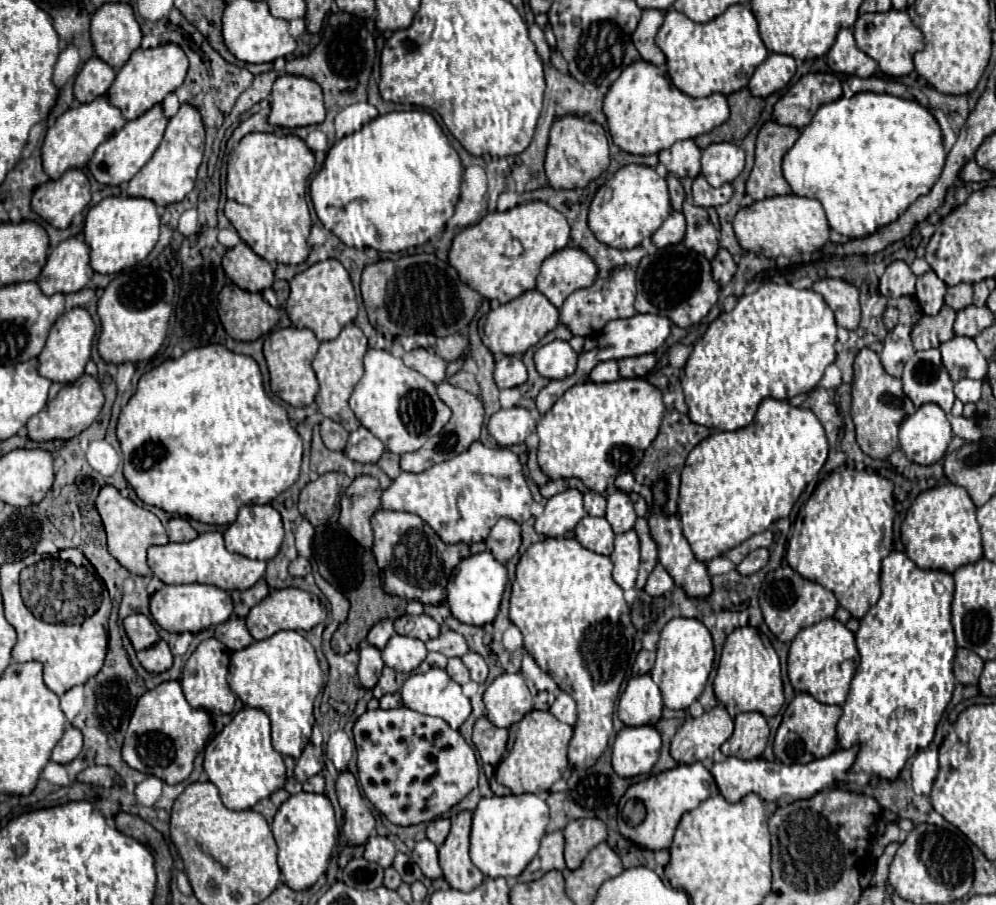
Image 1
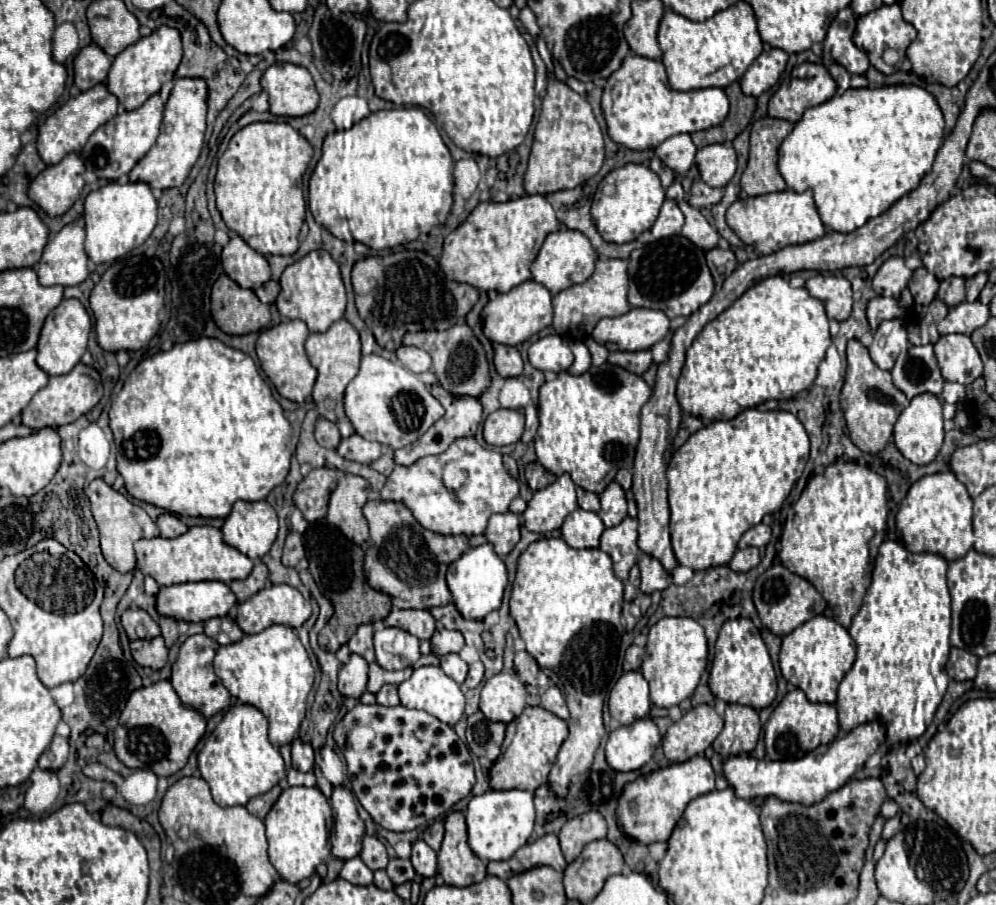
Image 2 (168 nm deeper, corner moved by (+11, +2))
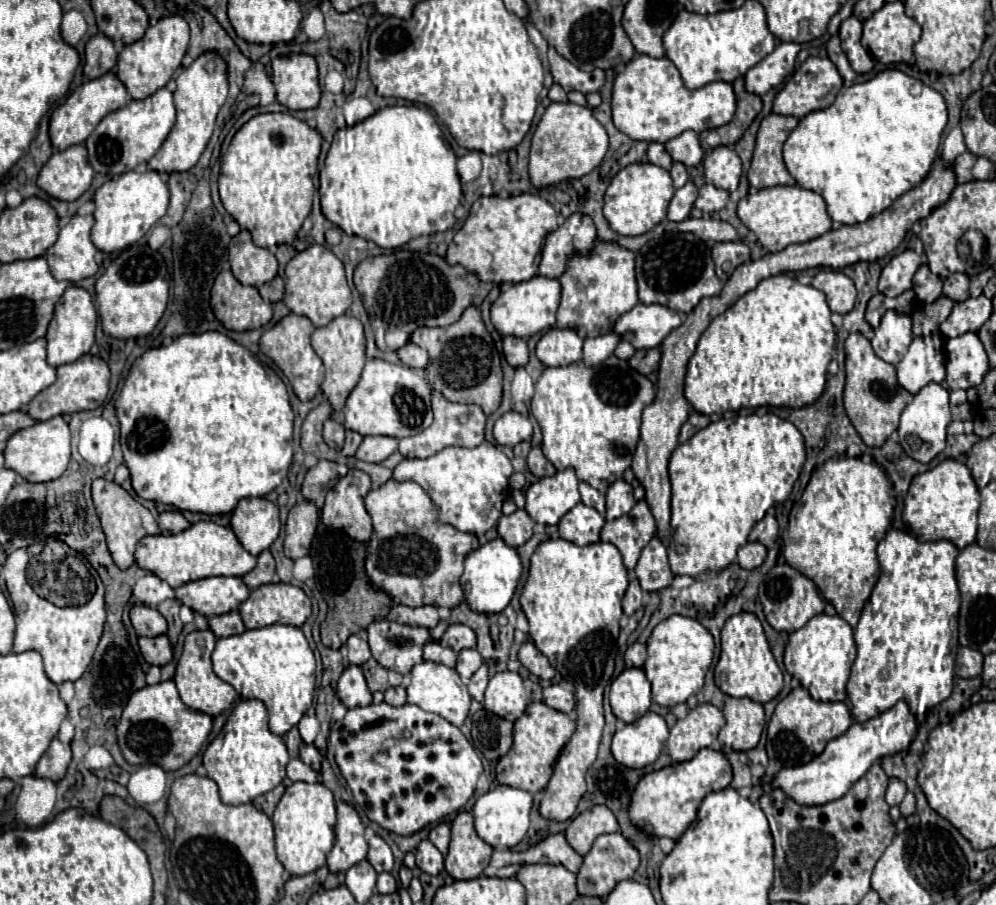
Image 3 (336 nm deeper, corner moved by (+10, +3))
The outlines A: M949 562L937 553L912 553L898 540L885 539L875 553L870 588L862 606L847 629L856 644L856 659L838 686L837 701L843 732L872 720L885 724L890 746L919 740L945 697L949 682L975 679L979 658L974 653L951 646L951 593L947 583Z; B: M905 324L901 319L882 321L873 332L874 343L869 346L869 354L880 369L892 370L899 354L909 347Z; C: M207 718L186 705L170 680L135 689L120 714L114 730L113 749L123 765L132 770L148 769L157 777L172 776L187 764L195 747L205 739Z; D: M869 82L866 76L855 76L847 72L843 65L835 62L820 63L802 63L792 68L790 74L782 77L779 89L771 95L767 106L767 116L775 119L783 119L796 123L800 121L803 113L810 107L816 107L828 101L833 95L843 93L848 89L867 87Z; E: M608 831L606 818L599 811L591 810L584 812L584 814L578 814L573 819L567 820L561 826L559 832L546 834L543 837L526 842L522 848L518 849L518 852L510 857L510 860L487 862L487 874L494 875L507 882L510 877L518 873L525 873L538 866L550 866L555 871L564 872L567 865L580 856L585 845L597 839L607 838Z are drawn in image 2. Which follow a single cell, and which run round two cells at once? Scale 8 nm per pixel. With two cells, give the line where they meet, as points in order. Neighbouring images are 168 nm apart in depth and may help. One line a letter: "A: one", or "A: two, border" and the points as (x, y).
A: two, border (951, 646), (945, 665), (945, 671), (951, 679)
B: one
C: one
D: two, border (828, 65), (827, 71), (836, 83), (838, 92)
E: two, border (556, 833), (561, 853), (568, 863)

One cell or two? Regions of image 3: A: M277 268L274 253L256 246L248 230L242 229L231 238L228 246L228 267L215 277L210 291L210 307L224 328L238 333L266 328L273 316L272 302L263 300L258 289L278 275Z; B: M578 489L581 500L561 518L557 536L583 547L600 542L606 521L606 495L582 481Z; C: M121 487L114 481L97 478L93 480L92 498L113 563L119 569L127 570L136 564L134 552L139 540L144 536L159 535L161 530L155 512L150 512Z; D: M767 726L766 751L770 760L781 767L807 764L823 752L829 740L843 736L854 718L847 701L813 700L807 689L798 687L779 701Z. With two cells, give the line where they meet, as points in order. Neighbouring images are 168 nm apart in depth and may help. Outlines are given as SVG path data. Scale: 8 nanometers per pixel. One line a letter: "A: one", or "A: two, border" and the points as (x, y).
A: two, border (228, 266), (232, 275), (240, 283), (253, 285), (258, 288)
B: two, border (580, 501), (594, 507), (603, 515)
C: one
D: one

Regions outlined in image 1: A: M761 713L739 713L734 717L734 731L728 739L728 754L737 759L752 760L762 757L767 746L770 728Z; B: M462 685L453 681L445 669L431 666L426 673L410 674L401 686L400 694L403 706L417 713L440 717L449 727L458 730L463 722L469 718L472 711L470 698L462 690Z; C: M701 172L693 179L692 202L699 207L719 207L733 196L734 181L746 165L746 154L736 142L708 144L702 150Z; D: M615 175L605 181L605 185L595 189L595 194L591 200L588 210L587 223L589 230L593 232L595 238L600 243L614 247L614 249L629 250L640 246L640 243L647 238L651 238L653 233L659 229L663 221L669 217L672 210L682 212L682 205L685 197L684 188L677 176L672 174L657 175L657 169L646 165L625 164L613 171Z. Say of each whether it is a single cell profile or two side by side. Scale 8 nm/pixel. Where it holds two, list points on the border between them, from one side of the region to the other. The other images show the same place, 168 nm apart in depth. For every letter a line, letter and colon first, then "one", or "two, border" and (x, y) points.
A: one
B: one
C: two, border (700, 174), (712, 186), (718, 187), (727, 182), (731, 184)
D: two, border (665, 175), (670, 207), (672, 209)

